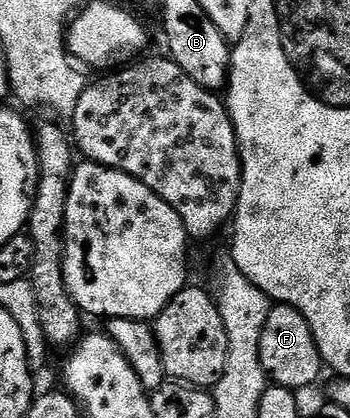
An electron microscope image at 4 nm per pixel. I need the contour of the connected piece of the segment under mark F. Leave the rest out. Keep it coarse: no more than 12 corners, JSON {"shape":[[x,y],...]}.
{"shape":[[275,304],[260,363],[267,378],[303,391],[324,362],[296,307]]}

